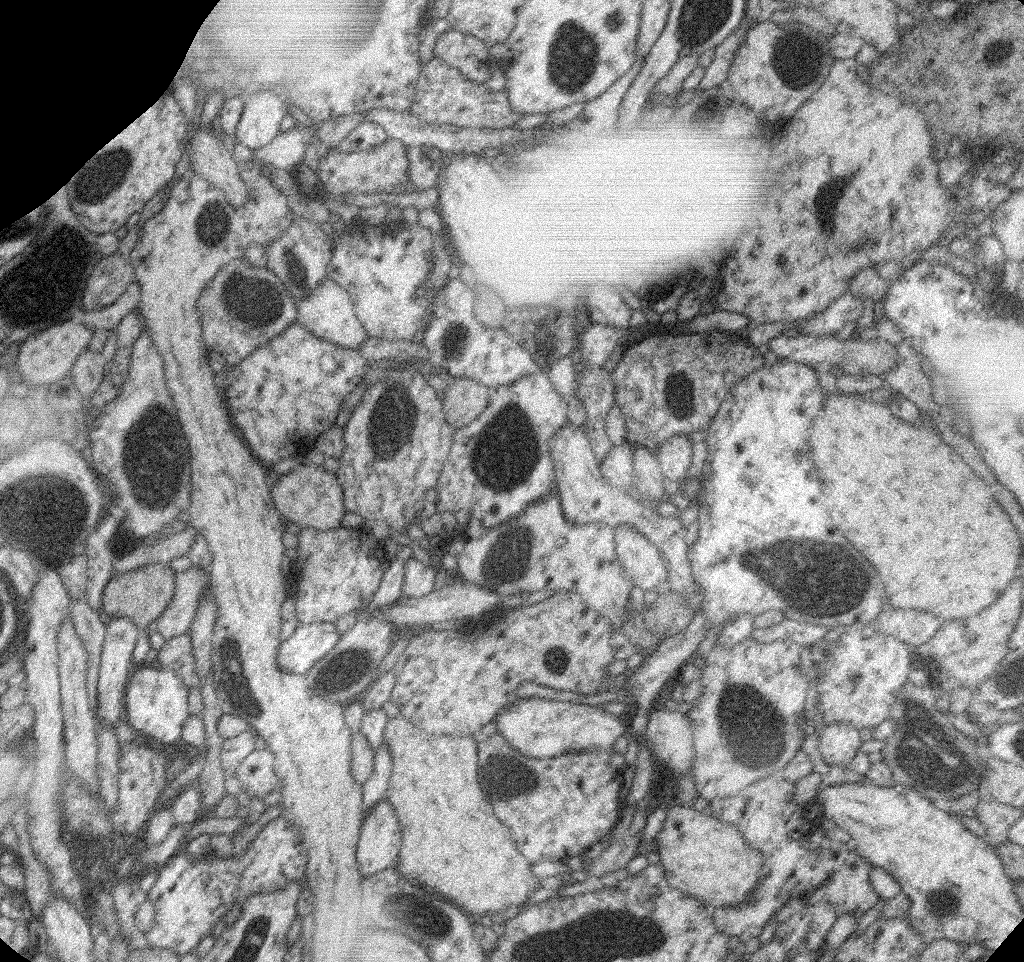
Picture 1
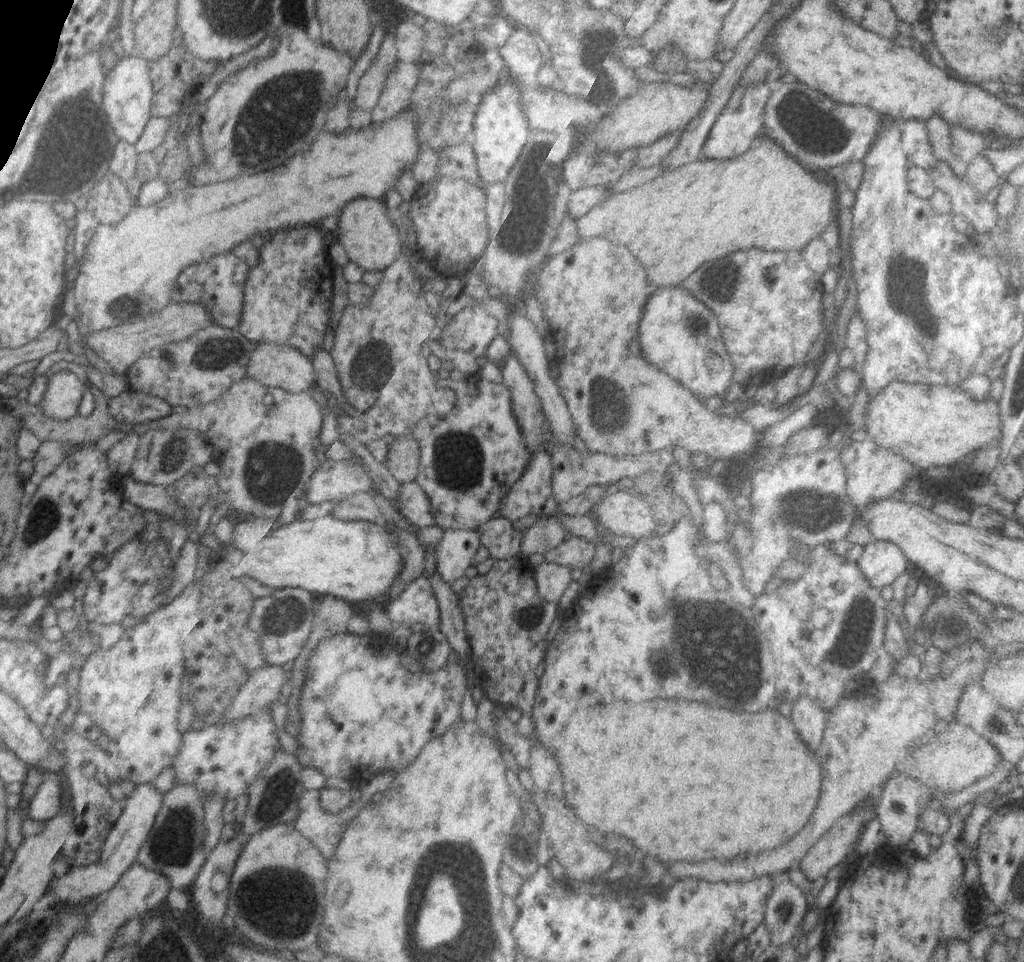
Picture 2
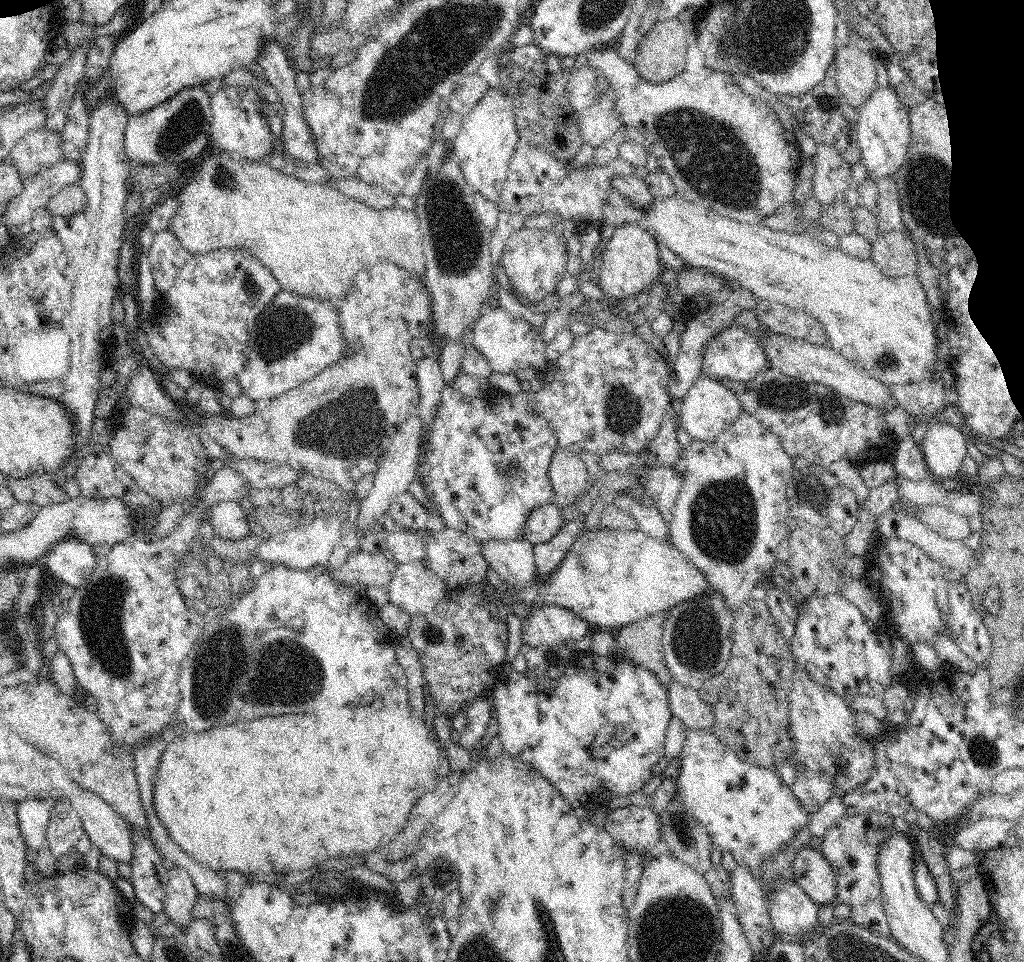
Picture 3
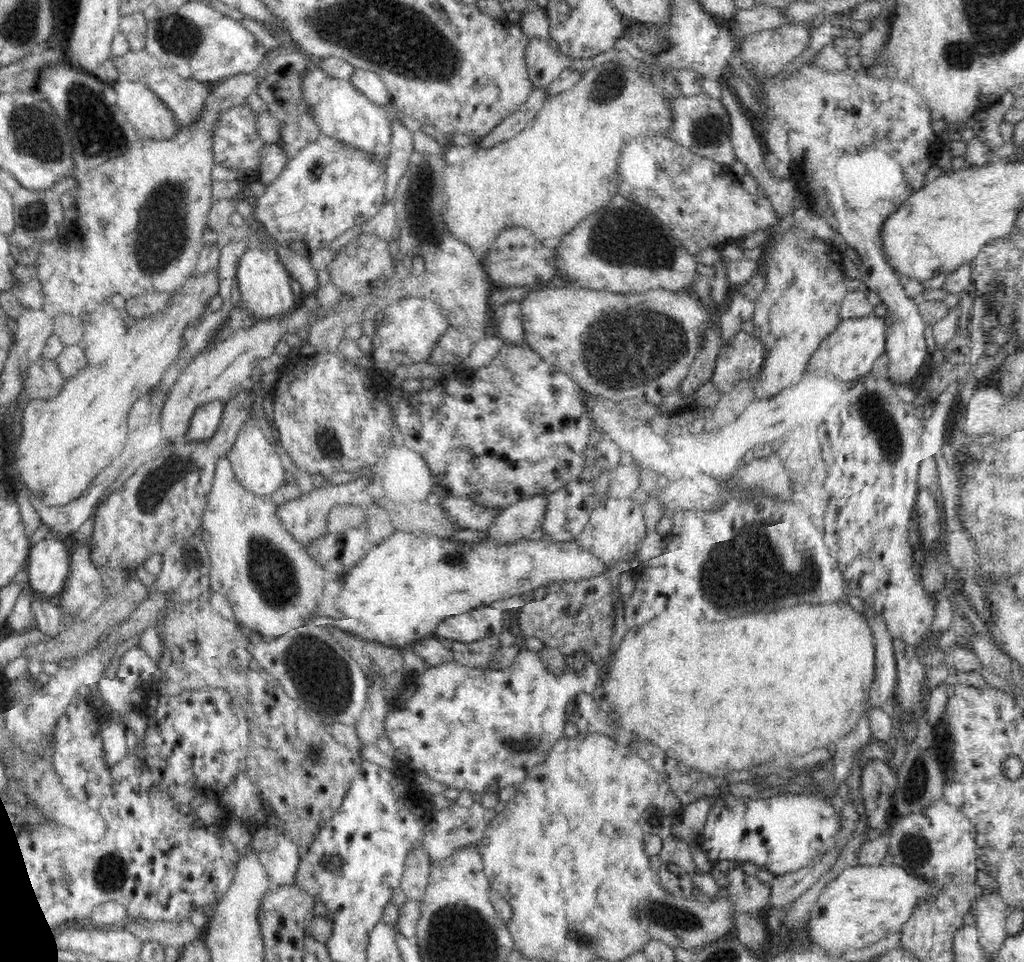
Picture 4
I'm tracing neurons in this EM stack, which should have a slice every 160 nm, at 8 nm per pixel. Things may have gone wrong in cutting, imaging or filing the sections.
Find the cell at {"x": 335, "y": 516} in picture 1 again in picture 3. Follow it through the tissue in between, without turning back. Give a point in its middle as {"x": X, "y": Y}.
{"x": 629, "y": 264}

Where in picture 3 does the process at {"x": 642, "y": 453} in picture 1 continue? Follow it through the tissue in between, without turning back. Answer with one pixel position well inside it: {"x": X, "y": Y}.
{"x": 360, "y": 569}

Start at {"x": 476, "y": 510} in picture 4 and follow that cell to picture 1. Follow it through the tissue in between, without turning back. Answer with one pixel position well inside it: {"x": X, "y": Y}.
{"x": 456, "y": 340}

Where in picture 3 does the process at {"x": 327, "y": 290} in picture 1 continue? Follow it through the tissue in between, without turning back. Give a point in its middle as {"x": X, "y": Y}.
{"x": 710, "y": 407}

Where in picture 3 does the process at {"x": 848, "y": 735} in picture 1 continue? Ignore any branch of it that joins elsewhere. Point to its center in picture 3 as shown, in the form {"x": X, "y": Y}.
{"x": 71, "y": 560}

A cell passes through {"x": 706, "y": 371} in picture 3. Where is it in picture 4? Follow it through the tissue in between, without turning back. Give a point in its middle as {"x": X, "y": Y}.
{"x": 205, "y": 422}

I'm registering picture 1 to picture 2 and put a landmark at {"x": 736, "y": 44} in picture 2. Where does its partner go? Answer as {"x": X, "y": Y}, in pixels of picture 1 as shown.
{"x": 306, "y": 906}

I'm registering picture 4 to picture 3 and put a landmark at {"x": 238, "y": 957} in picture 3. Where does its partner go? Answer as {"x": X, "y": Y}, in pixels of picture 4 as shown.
{"x": 857, "y": 817}

